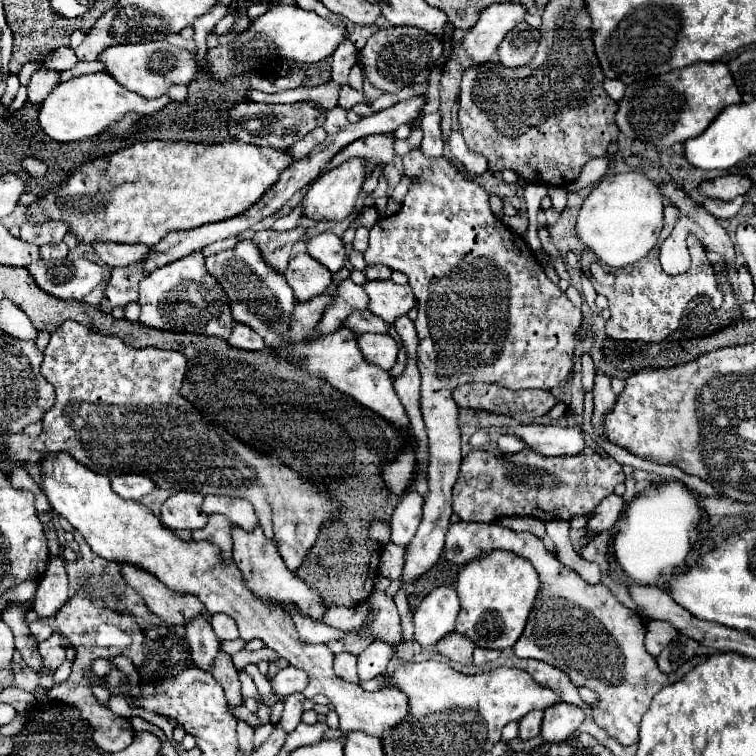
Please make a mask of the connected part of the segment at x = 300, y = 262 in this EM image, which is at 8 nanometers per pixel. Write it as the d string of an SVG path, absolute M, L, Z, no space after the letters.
M295 255L289 261L285 277L295 293L295 299L301 303L325 293L331 283L331 271L327 271L327 267L323 267L319 261L311 259L311 255Z

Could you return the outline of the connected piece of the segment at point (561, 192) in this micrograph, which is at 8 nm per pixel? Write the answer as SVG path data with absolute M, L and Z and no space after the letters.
M547 187L547 189L549 189L549 197L553 201L553 207L561 213L567 203L567 189L565 187Z

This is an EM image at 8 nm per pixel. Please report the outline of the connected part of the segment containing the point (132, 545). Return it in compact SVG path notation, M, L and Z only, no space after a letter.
M49 455L41 463L43 469L43 491L51 503L51 507L63 515L87 541L87 545L103 559L117 563L137 565L151 575L159 577L167 587L171 587L179 595L195 595L201 603L205 603L209 613L225 613L235 619L241 639L261 639L269 649L273 649L279 657L287 659L289 665L301 669L309 677L309 685L303 691L307 699L317 695L325 695L333 705L333 711L339 716L339 726L327 730L324 739L335 739L347 731L367 731L369 735L383 737L383 731L395 727L407 715L407 697L393 689L385 687L379 691L363 691L359 685L351 685L339 679L333 673L331 661L333 653L327 645L307 645L299 641L293 621L287 613L281 613L279 607L267 607L261 599L255 599L247 585L243 583L243 575L233 561L223 561L219 551L211 547L207 541L181 541L167 529L147 507L141 503L131 503L119 499L115 491L111 491L111 479L75 463L69 455Z

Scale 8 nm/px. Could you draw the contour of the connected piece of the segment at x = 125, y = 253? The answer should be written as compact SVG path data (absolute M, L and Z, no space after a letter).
M91 243L97 257L101 257L111 267L125 267L129 263L139 261L143 255L147 255L147 245L127 245L127 243Z

